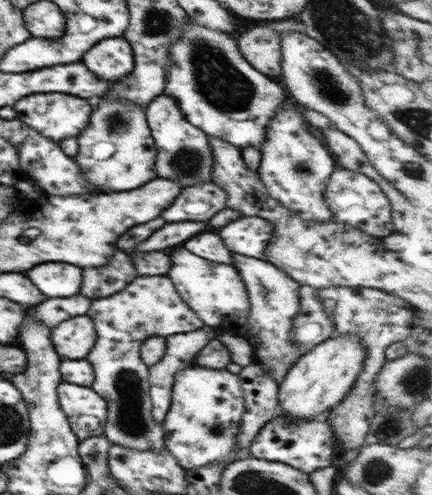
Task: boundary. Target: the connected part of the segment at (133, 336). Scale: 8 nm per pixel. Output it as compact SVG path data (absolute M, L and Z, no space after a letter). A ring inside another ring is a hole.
M137 276L129 285L111 296L93 300L91 307L86 311L91 317L95 331L97 331L97 343L87 355L89 363L95 369L95 383L92 388L107 402L108 418L103 435L112 444L121 445L139 451L165 449L164 431L152 414L152 401L150 398L150 379L148 365L145 365L139 355L143 342L149 336L170 336L173 334L189 333L197 331L204 326L199 316L183 301L171 278L165 276Z

